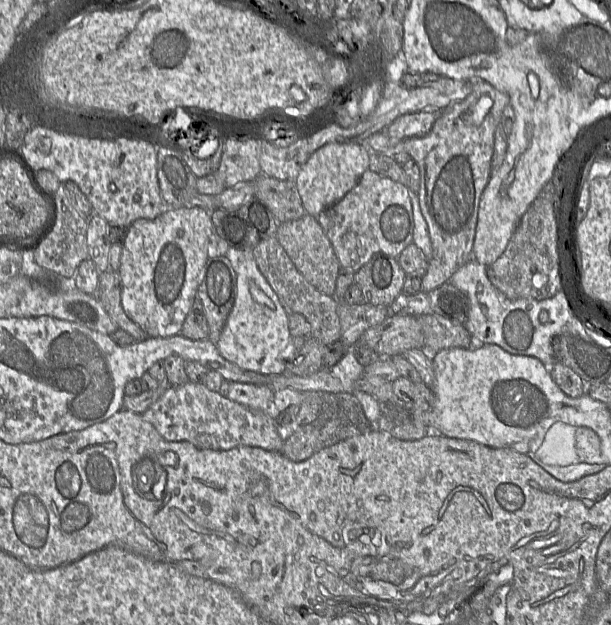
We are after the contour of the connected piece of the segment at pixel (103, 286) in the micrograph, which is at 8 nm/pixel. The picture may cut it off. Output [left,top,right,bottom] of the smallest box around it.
[96,270,148,341]

